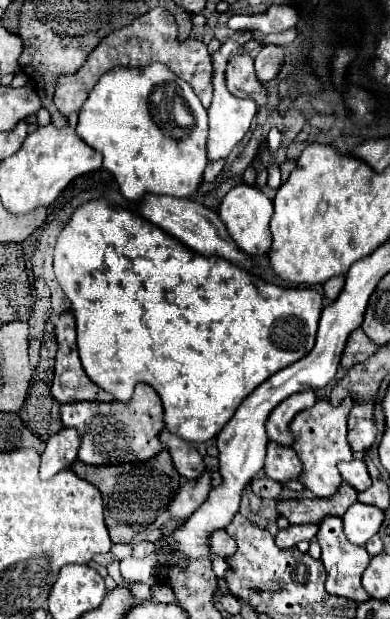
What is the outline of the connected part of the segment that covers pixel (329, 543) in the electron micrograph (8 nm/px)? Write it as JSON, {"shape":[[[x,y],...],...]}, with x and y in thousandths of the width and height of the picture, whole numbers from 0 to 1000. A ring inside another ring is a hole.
{"shape":[[[844,835],[844,838],[828,838],[818,845],[818,858],[813,858],[813,877],[823,884],[823,906],[833,913],[833,922],[838,922],[838,955],[849,961],[869,961],[869,964],[890,964],[900,971],[936,971],[946,968],[946,961],[936,958],[936,952],[926,948],[926,926],[936,922],[936,916],[946,913],[951,906],[951,897],[941,893],[936,884],[921,884],[921,880],[905,880],[895,877],[895,871],[885,868],[879,861],[879,845],[869,835]]]}

